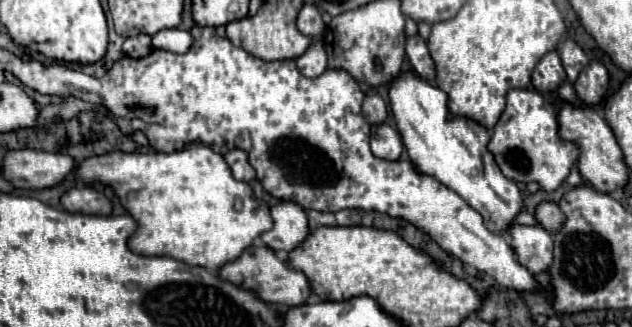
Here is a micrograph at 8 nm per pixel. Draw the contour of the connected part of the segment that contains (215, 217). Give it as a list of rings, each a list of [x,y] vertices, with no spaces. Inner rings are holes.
[[[190,144],[190,148],[186,148],[186,152],[172,152],[172,154],[108,152],[102,156],[84,158],[82,162],[78,162],[74,166],[74,174],[84,184],[100,182],[104,186],[110,186],[118,194],[118,198],[122,202],[126,202],[124,210],[138,224],[136,232],[128,238],[128,248],[142,256],[170,256],[170,258],[176,258],[190,266],[202,266],[202,268],[208,268],[210,272],[216,272],[222,264],[236,260],[242,254],[242,250],[252,244],[252,240],[256,236],[260,236],[262,232],[272,228],[268,204],[256,200],[252,188],[246,182],[234,180],[224,158],[202,144]],[[234,198],[244,200],[242,212],[236,212],[232,208]]]

